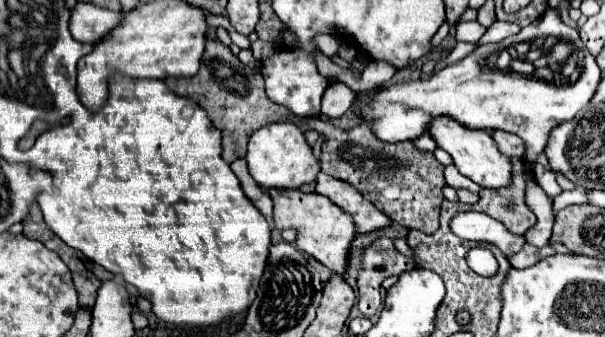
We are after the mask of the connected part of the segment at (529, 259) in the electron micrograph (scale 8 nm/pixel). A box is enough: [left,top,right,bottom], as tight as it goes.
[509,243,557,269]

